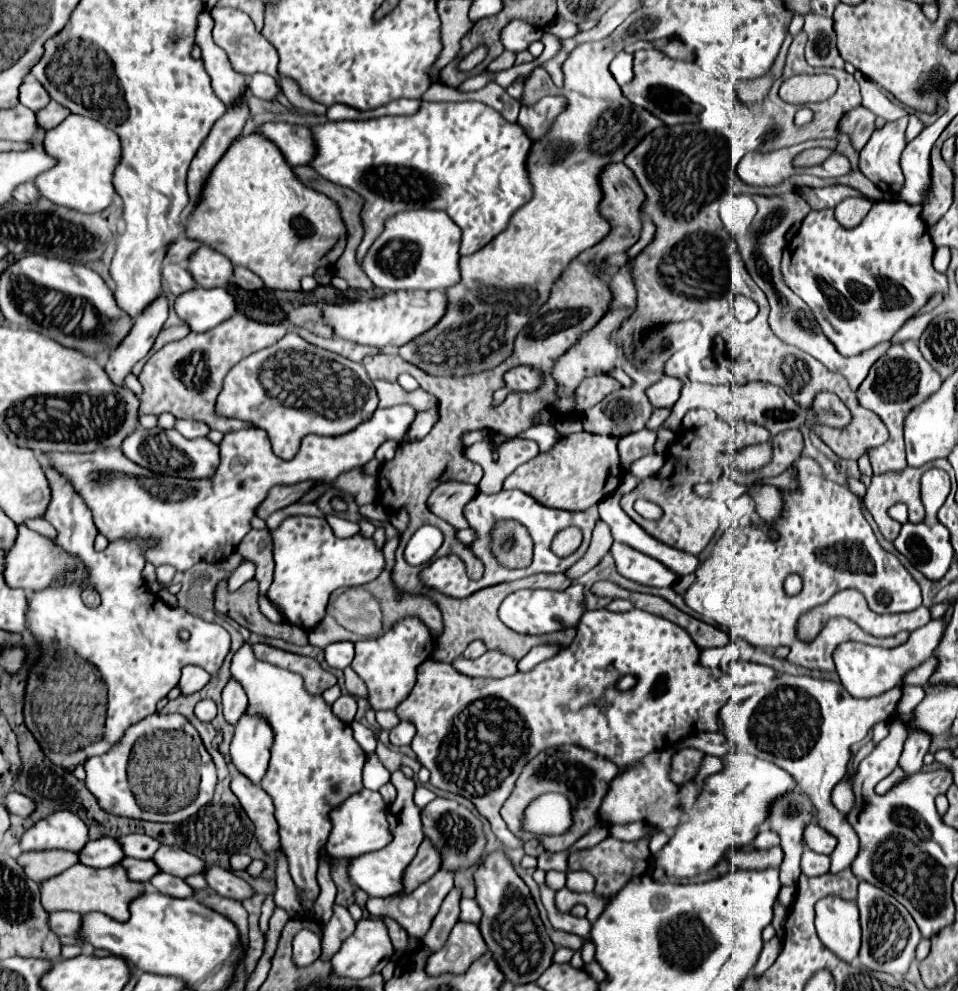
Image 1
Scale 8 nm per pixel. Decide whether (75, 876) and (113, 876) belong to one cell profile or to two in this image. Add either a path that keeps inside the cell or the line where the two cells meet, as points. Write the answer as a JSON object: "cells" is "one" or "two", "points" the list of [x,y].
{"cells":"one","points":[[94,881]]}

